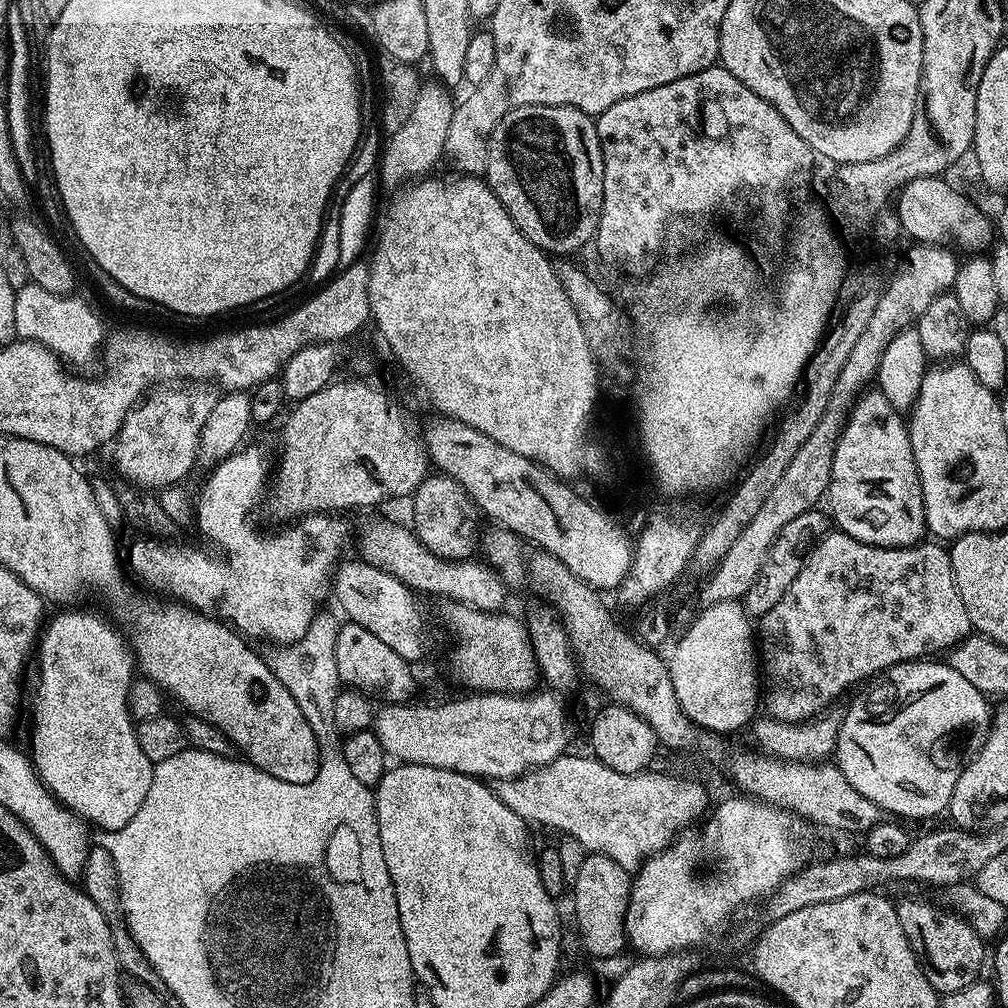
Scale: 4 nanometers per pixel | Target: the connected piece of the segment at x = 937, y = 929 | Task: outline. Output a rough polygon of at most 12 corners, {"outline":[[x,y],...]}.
{"outline":[[899,901],[937,993],[981,979],[986,940],[952,910]]}

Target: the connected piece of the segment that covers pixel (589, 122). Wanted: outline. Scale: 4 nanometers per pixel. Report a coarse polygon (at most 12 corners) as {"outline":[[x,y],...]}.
{"outline":[[523,104],[486,183],[528,240],[568,254],[602,208],[596,121]]}

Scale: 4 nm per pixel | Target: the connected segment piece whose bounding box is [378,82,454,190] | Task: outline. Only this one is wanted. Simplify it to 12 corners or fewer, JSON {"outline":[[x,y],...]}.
{"outline":[[425,83],[387,137],[378,180],[391,190],[441,163],[454,99]]}

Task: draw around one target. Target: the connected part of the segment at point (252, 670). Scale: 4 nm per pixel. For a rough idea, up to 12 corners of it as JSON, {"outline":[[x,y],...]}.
{"outline":[[136,604],[139,671],[243,759],[309,784],[320,748],[245,637]]}

